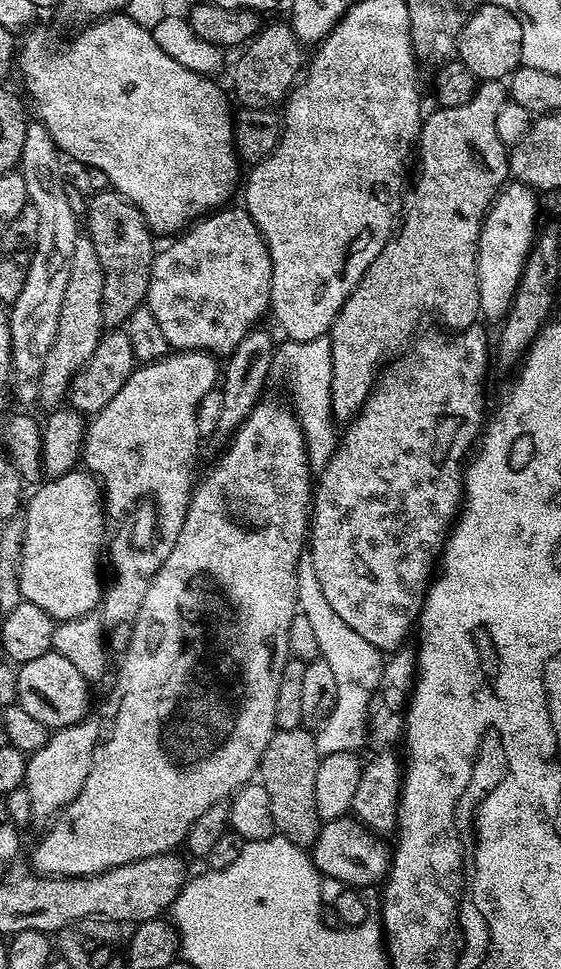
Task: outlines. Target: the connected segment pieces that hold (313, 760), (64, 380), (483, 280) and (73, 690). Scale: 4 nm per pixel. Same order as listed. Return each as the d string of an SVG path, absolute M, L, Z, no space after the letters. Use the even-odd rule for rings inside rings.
M304 726L294 730L277 730L265 744L263 752L259 753L258 760L258 783L270 797L270 814L274 814L276 832L295 844L315 845L320 839L322 823L314 794L314 778L320 765L315 735Z
M86 234L77 235L74 254L68 264L68 281L62 294L62 308L58 314L58 328L54 342L44 355L38 381L38 400L42 405L56 406L67 397L68 389L76 378L76 373L94 354L105 327L106 312L102 302L102 266L98 266L98 254L94 254L92 239Z
M512 182L496 193L496 199L484 216L484 225L480 228L480 246L476 250L478 298L483 319L485 316L488 320L503 321L512 307L512 296L520 285L524 266L538 235L536 199L538 196L533 189Z
M58 651L42 654L42 658L34 658L34 662L19 665L16 674L16 698L22 710L30 714L30 718L38 718L48 729L65 728L77 724L89 715L88 712L88 684L89 677L83 676L66 658Z

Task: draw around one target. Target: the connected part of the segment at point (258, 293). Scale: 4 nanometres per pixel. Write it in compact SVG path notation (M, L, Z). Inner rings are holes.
M243 206L232 207L221 207L197 219L175 237L177 240L173 244L166 245L161 252L159 249L153 255L146 306L150 314L154 314L154 322L158 322L162 334L166 334L169 349L207 352L227 358L238 342L242 342L242 338L246 338L246 334L261 323L264 312L266 316L269 311L272 259L268 253L268 241Z

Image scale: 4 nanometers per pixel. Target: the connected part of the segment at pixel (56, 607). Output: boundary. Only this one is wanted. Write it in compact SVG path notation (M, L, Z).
M73 470L70 472L67 472L66 474L62 474L61 476L53 476L51 478L45 479L43 483L39 485L41 486L40 489L37 490L36 493L33 494L32 497L27 497L26 500L26 510L28 506L28 512L25 511L23 513L24 518L24 545L22 546L22 554L20 555L20 562L19 562L19 569L20 569L20 595L23 597L23 599L29 600L31 604L34 606L42 606L42 610L46 610L46 614L50 614L52 616L52 619L57 622L63 622L66 620L73 620L74 618L78 618L79 616L86 616L92 613L95 613L97 609L101 607L102 604L102 584L100 588L100 560L102 564L102 557L105 555L106 552L106 528L104 532L104 524L106 525L106 505L102 499L102 488L101 485L98 483L97 477L93 476L91 472L87 470Z

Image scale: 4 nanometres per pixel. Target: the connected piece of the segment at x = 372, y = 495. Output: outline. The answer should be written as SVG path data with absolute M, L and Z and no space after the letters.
M473 326L470 328L465 328L463 330L457 331L452 334L452 337L447 340L444 336L428 336L422 339L416 346L416 354L413 356L410 364L402 364L396 370L386 373L383 377L382 375L377 379L375 386L369 391L368 395L365 397L365 401L360 405L360 411L352 417L351 420L347 421L346 427L348 428L344 432L344 437L340 441L337 439L335 441L336 449L333 450L330 460L327 462L324 470L320 474L320 480L314 486L313 493L313 503L310 508L310 533L308 536L308 547L310 546L310 557L308 557L309 563L314 570L314 578L318 579L318 586L322 588L322 595L326 598L326 602L330 604L331 609L334 610L334 614L340 618L341 622L347 628L347 631L351 633L355 639L362 640L364 643L368 644L372 648L379 648L381 653L388 654L396 648L404 640L404 635L408 632L408 627L413 627L414 621L418 616L418 605L422 600L421 589L429 583L430 577L433 575L434 569L438 564L438 557L444 547L444 541L448 539L450 535L450 529L453 527L454 521L457 519L458 513L462 507L462 501L464 499L464 481L462 479L464 475L464 469L466 467L466 457L469 455L470 449L481 439L482 436L482 425L485 423L484 420L484 380L486 378L486 372L488 370L488 340L484 337L484 332L480 329L480 326Z

